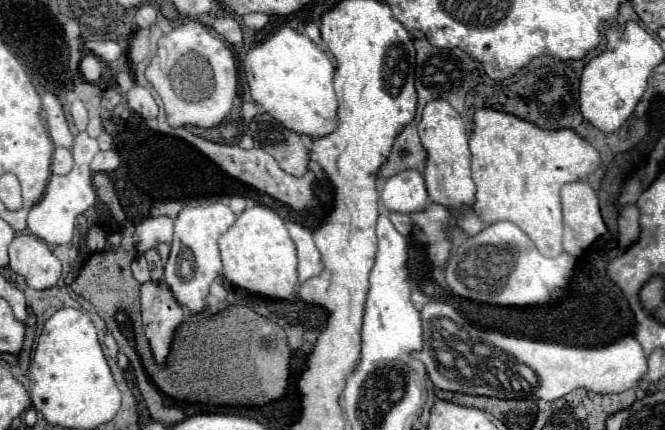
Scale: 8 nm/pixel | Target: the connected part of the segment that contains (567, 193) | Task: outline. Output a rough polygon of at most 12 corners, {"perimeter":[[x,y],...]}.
{"perimeter":[[588,182],[562,186],[564,250],[582,254],[606,232]]}

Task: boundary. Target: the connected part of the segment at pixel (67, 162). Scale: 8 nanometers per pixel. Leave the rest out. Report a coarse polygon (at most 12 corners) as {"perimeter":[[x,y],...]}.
{"perimeter":[[56,148],[52,174],[68,174],[72,170],[72,152]]}

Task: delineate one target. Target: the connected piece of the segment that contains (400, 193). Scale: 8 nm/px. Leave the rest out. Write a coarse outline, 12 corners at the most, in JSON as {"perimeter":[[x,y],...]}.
{"perimeter":[[404,170],[386,180],[382,202],[400,214],[424,210],[422,174]]}

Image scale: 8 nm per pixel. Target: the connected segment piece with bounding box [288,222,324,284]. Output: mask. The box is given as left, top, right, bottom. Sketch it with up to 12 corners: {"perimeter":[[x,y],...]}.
{"perimeter":[[296,222],[288,232],[298,250],[300,284],[324,270],[312,232]]}

